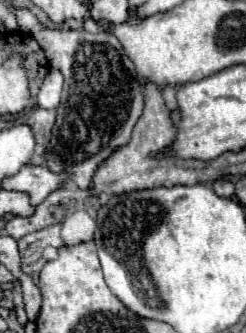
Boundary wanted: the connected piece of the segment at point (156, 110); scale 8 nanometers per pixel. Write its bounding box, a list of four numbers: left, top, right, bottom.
[90,82,206,194]

